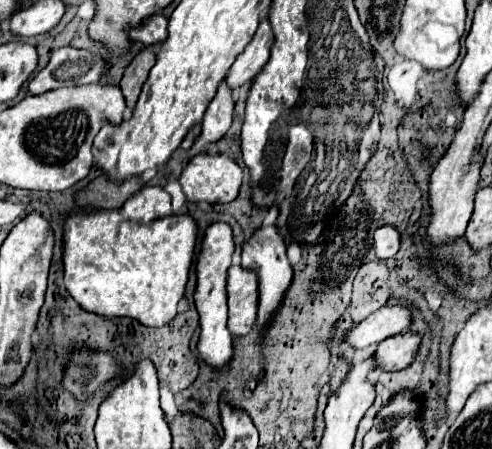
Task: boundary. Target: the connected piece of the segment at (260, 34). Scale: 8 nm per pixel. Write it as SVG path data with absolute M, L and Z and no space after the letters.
M264 18L252 38L252 42L244 48L244 52L236 58L234 66L230 68L230 74L226 76L226 82L230 86L242 86L244 82L252 80L268 62L270 58L270 48L274 44L274 32L270 26L270 20Z

